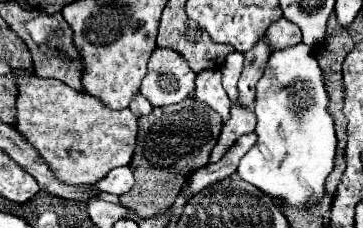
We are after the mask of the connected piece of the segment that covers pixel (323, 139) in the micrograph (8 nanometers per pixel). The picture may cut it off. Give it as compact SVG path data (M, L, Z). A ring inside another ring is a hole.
M279 19L265 33L269 47L273 49L265 73L257 83L257 97L253 113L257 115L257 143L249 149L249 153L239 161L237 175L271 195L273 199L281 199L299 211L313 209L325 197L325 181L333 171L333 161L337 153L337 137L335 137L335 119L329 111L329 93L325 87L325 73L319 67L317 59L309 45L301 43L301 31L291 25L287 19Z

